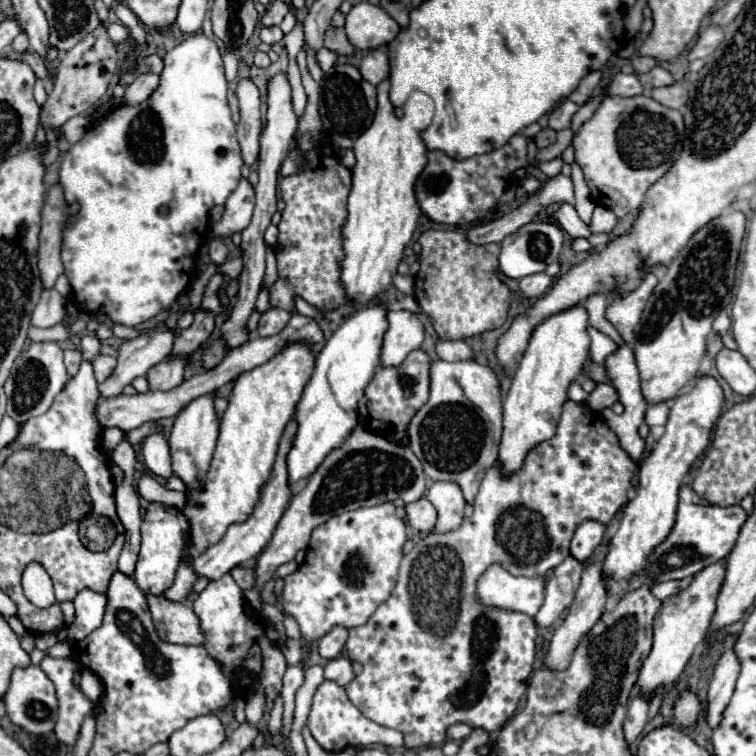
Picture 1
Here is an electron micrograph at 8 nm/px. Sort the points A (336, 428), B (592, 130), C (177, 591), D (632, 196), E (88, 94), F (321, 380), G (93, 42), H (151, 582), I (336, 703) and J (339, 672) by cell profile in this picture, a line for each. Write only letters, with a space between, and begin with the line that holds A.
A F
B D
C
E G
H
I
J

